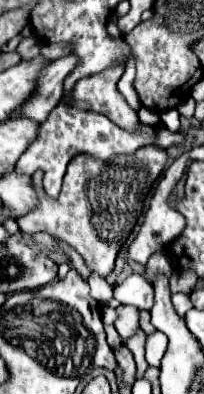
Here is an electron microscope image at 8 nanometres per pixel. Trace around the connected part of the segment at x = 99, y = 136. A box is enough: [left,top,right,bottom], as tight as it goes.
[16,101,161,198]

